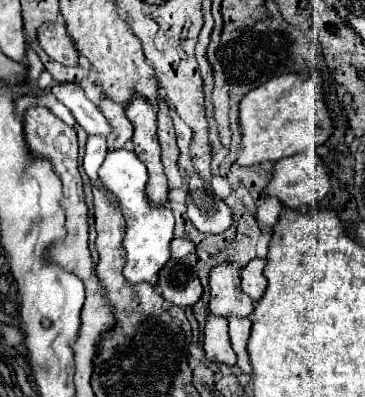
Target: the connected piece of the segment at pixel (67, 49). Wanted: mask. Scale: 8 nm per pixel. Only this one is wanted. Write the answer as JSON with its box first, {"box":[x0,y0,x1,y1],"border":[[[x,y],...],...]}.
{"box":[39,22,79,66],"border":[[[63,22],[43,24],[39,28],[39,44],[53,60],[57,60],[65,66],[77,66],[79,64],[79,52],[75,50],[75,44],[69,38]]]}

